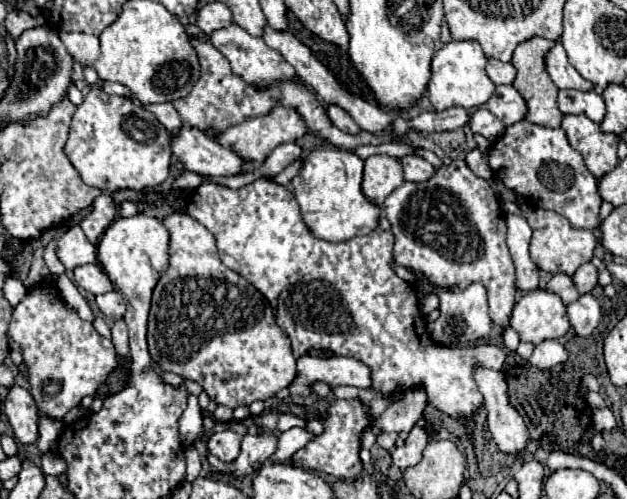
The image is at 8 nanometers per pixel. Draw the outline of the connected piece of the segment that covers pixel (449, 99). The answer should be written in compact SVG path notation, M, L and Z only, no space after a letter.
M449 41L433 55L433 77L429 81L429 101L435 111L451 107L473 109L487 103L495 91L495 83L485 73L487 57L477 41Z

